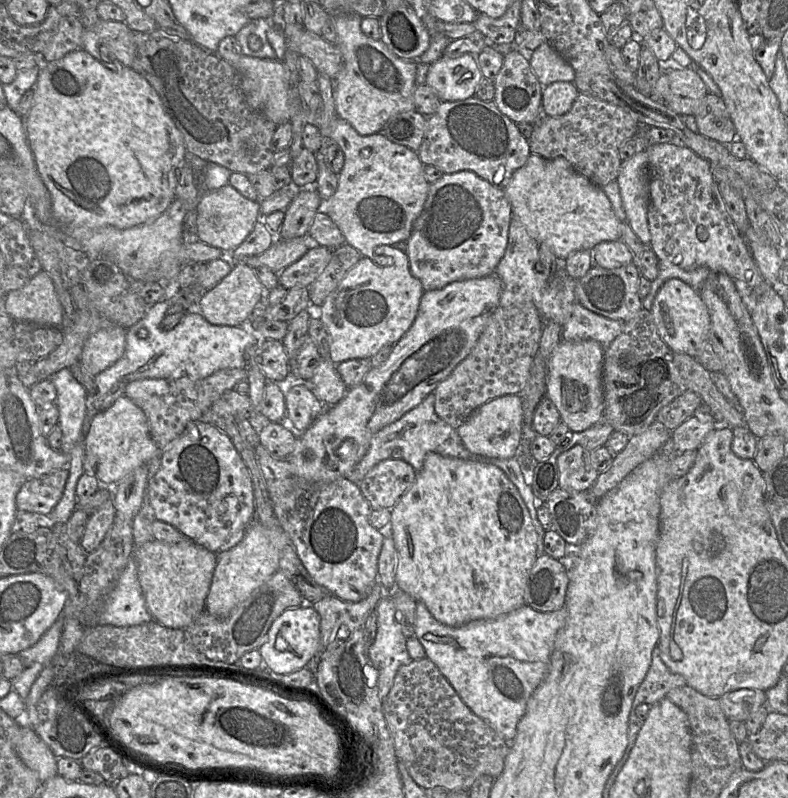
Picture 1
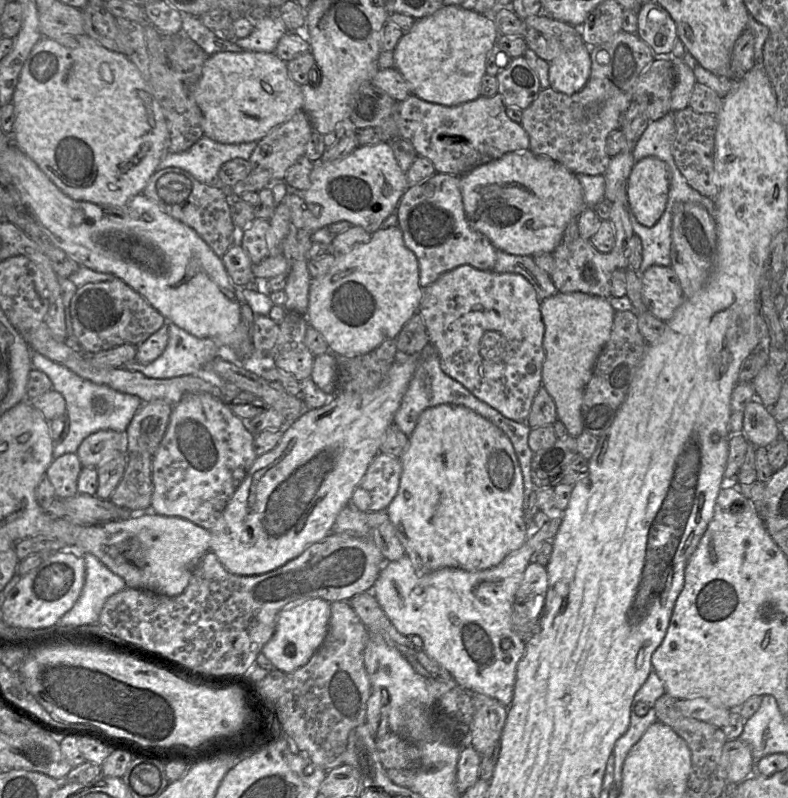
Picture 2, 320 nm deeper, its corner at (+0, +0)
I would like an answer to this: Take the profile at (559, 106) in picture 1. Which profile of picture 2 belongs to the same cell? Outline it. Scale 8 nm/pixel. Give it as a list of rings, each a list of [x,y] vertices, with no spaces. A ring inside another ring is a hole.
[[[581,44],[549,62],[550,87],[565,95],[573,95],[586,85],[590,72],[590,47]]]

